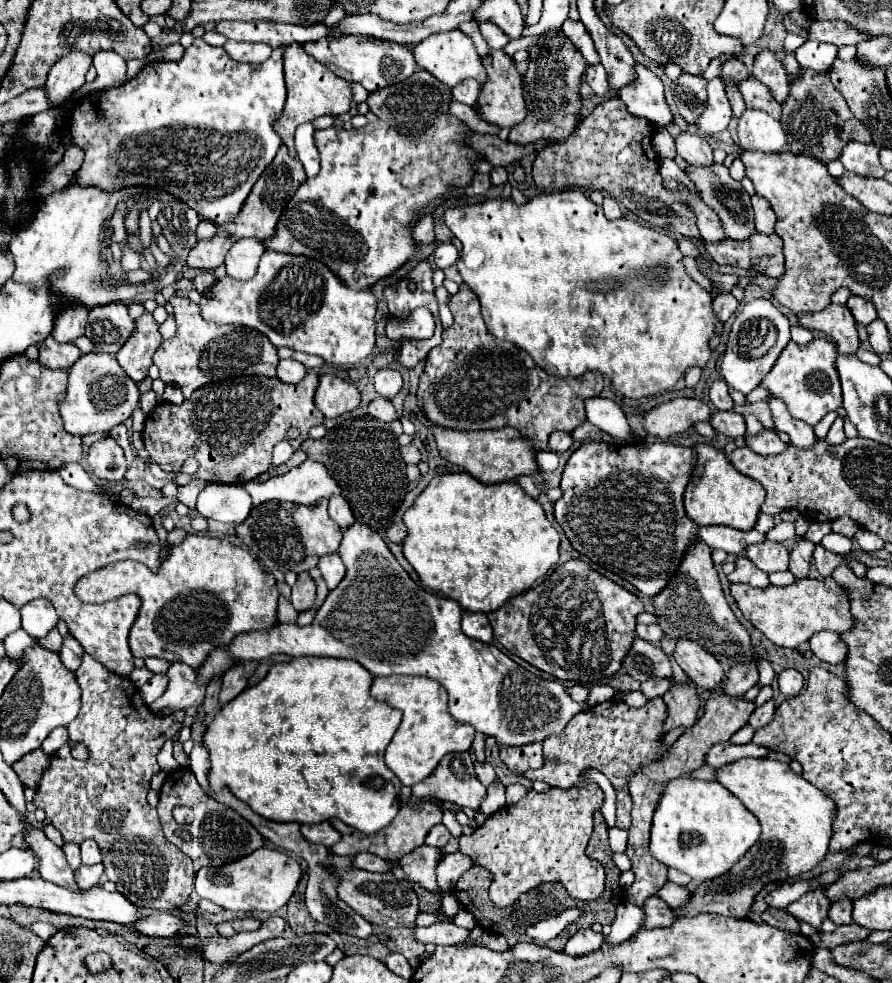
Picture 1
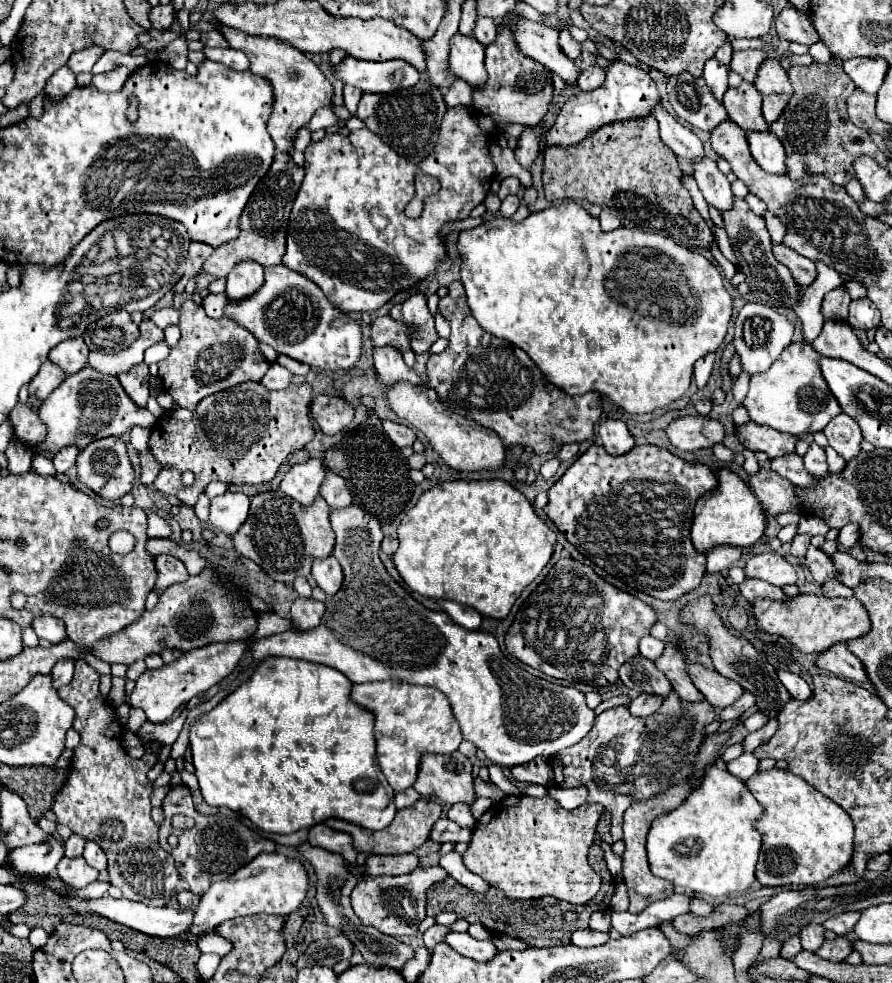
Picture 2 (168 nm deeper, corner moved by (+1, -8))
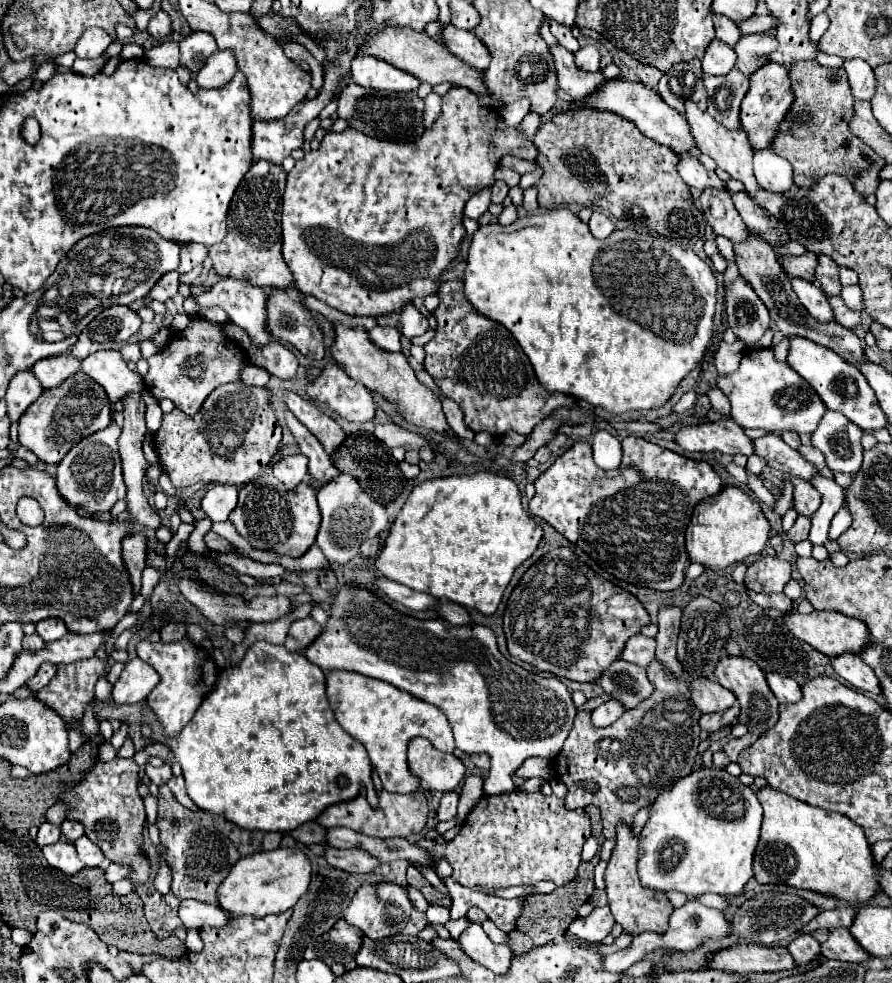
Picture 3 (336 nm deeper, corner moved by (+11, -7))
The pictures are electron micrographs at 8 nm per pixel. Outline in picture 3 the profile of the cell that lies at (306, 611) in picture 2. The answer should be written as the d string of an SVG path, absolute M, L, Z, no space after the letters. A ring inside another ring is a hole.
M310 616L304 620L294 620L288 630L288 638L284 640L284 646L290 652L302 652L308 644L312 644L316 640L316 636L320 632L322 632L322 626L316 620L312 620Z

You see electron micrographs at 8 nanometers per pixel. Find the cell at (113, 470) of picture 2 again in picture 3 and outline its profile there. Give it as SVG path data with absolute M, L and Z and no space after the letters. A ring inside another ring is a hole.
M110 424L108 428L98 430L92 436L80 440L80 444L76 444L58 464L56 484L58 484L60 494L72 506L78 506L86 514L94 516L98 512L108 512L116 500L124 498L118 438L120 438L120 428L116 424Z

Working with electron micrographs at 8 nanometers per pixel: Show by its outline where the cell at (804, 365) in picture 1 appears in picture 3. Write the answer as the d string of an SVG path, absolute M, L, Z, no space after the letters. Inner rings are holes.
M772 348L746 350L740 368L724 378L718 378L718 388L728 396L732 404L732 418L746 428L762 428L766 432L796 432L812 434L826 412L824 402L816 398L816 392L800 374L796 374L788 362L780 362Z

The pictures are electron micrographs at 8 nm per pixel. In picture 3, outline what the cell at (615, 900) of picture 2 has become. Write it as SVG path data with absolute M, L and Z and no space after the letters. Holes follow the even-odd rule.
M602 906L602 908L594 908L594 912L586 918L576 918L570 924L568 934L590 942L602 942L610 934L612 924L614 924L614 916L610 908Z

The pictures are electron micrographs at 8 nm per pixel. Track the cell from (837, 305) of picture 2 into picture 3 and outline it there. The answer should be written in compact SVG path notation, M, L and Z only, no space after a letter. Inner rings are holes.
M818 256L818 268L814 274L816 282L822 286L826 296L838 296L842 290L840 278L838 278L838 266L826 258L826 256Z

